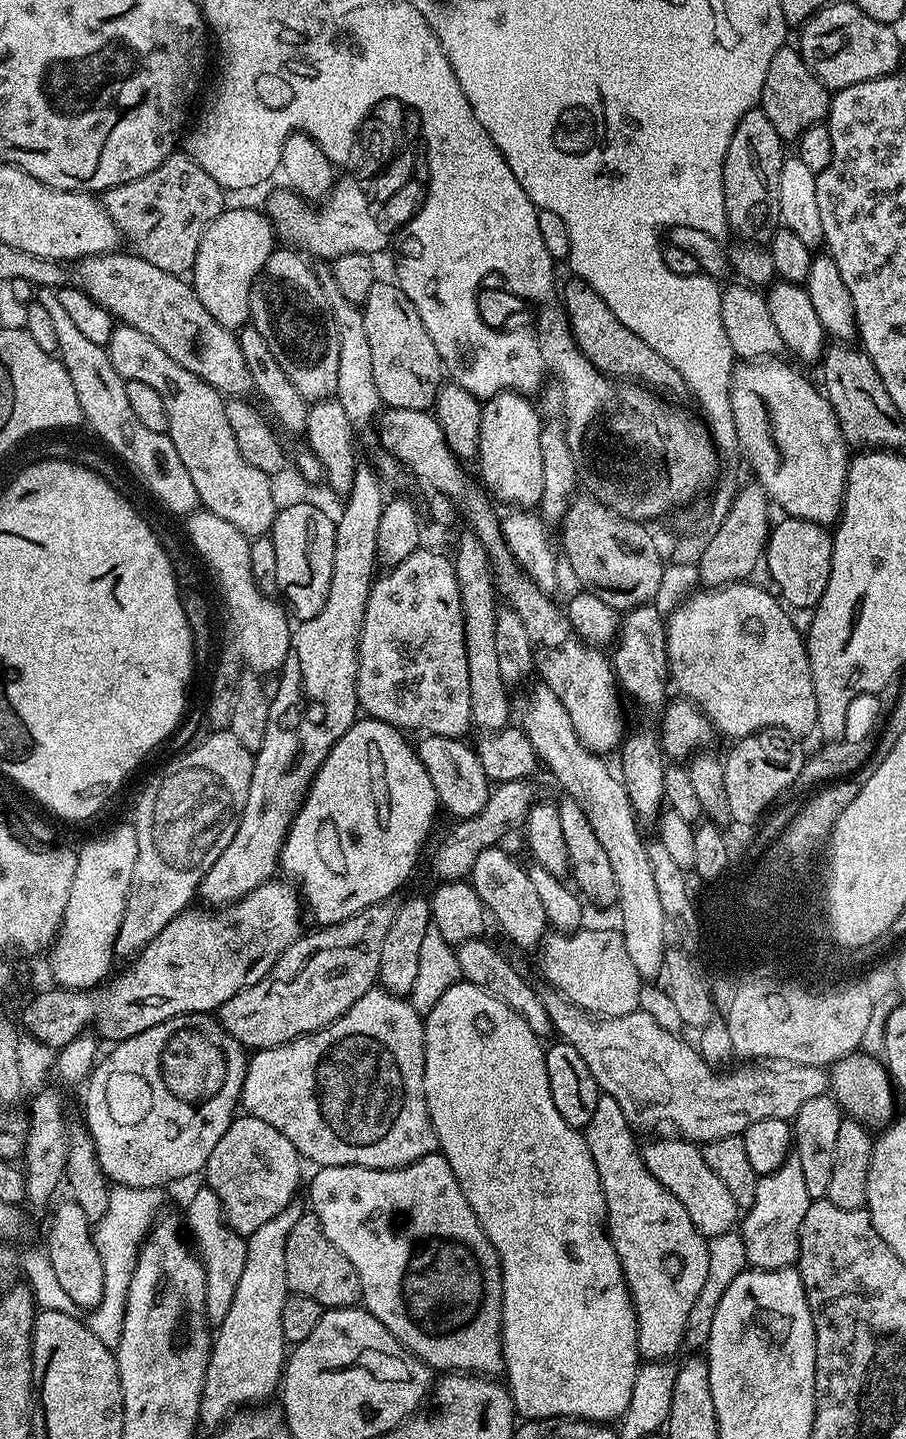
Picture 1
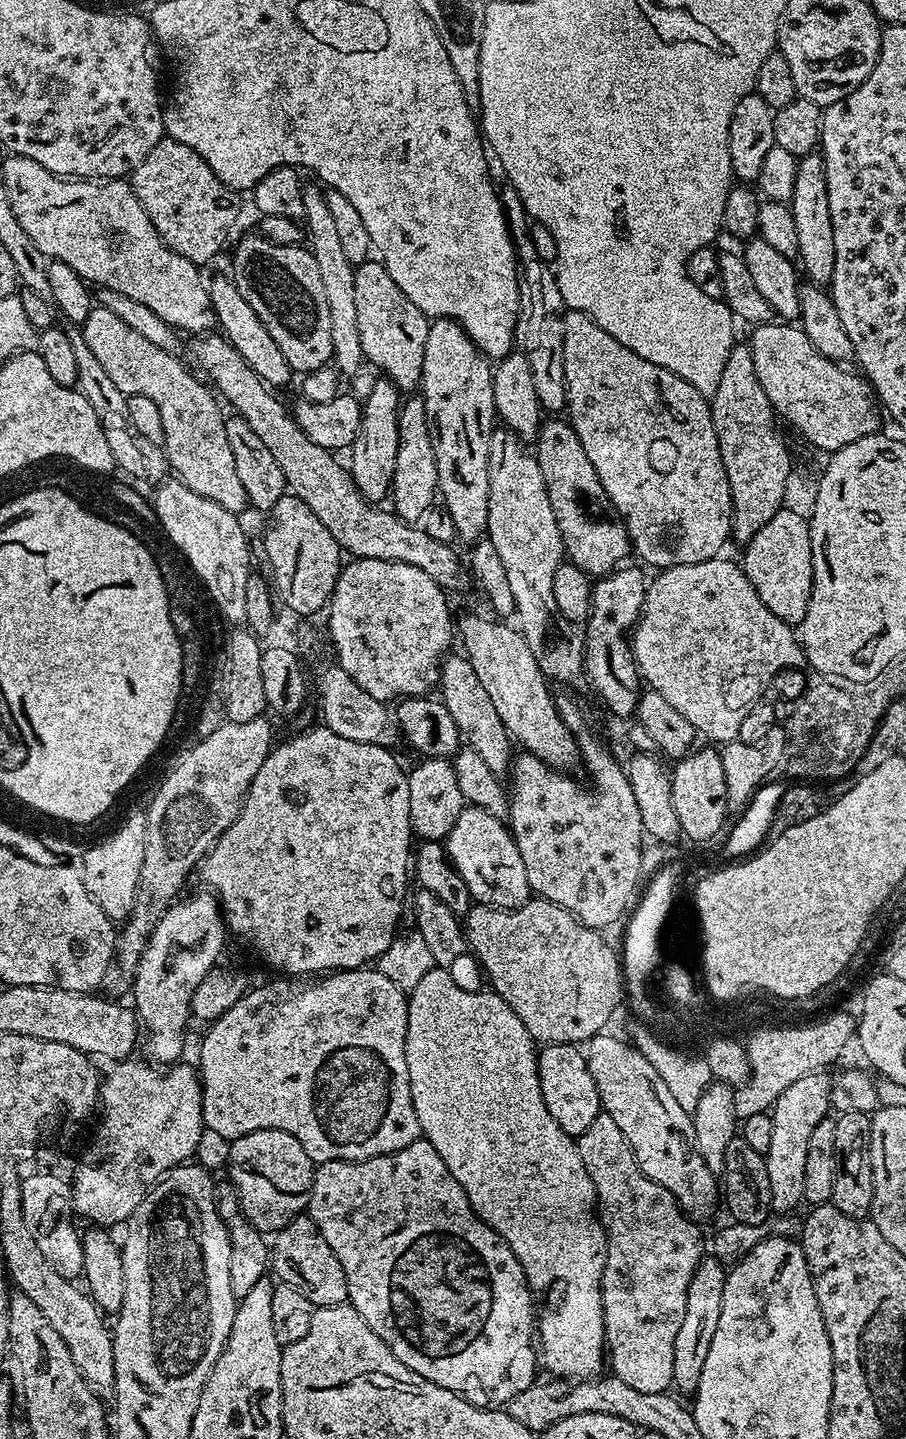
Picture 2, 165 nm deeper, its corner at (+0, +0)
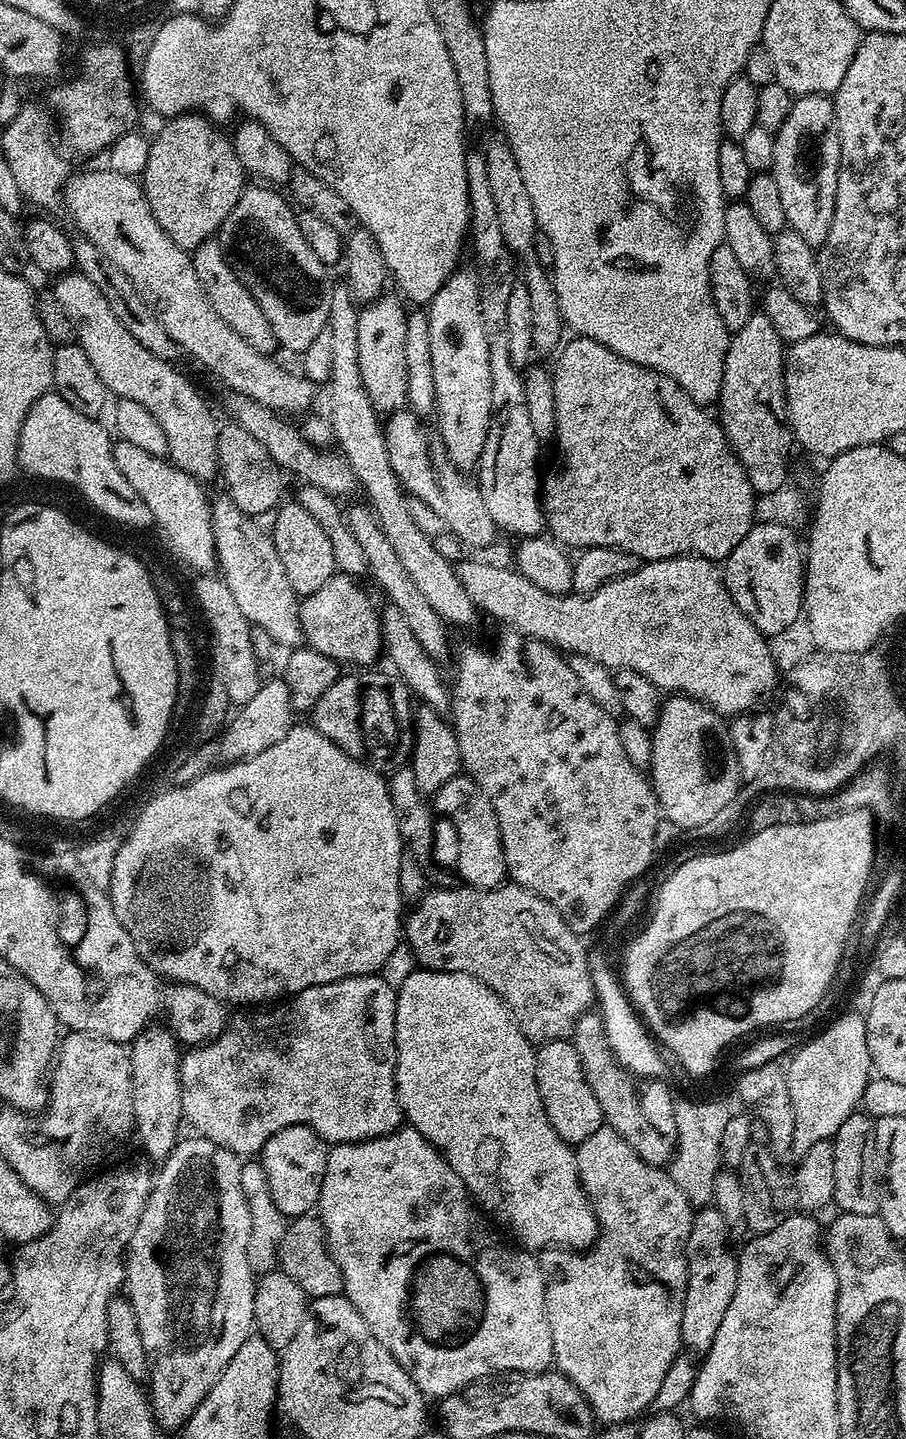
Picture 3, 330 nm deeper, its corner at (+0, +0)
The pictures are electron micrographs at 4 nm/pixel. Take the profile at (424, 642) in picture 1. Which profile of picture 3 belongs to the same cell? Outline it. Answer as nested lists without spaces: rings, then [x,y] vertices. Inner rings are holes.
[[[334,574],[318,590],[303,597],[300,601],[301,630],[304,632],[303,639],[307,647],[317,651],[318,654],[326,655],[330,659],[348,666],[372,666],[376,659],[381,659],[384,648],[384,635],[380,632],[380,612],[372,605],[368,592],[360,588],[361,581],[351,576]]]

